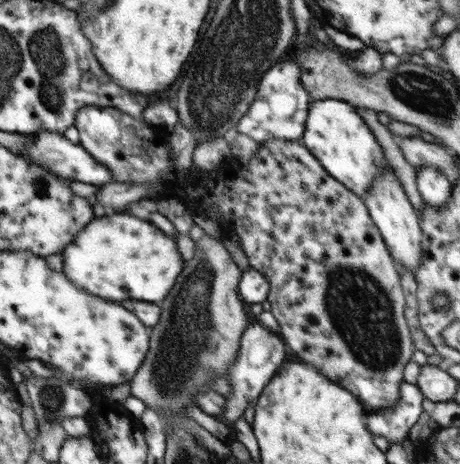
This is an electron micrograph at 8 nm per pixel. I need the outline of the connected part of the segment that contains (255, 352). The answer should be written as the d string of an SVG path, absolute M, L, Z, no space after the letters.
M250 320L240 340L240 352L227 370L227 379L232 390L230 395L225 397L226 410L224 410L224 414L217 420L221 424L234 428L234 422L243 417L250 402L255 403L259 399L265 386L279 372L279 366L283 364L284 360L287 360L286 346L280 336L265 328L258 320Z

